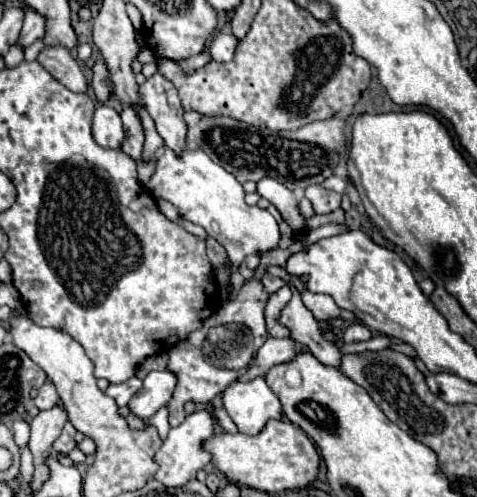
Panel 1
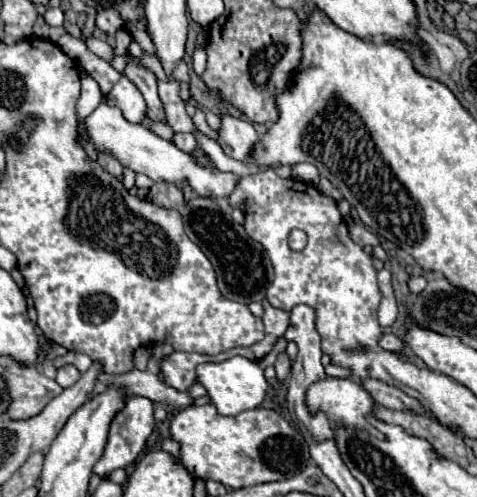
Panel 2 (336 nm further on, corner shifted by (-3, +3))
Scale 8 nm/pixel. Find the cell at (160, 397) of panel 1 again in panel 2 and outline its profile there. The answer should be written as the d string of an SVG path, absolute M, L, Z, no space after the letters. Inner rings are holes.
M130 396L126 400L124 408L114 416L114 420L110 424L108 442L106 442L102 458L94 466L94 472L104 478L108 472L112 472L116 468L130 466L140 456L140 452L144 450L146 440L154 430L154 424L156 424L156 420L154 420L154 402L150 398L144 398L144 396Z

